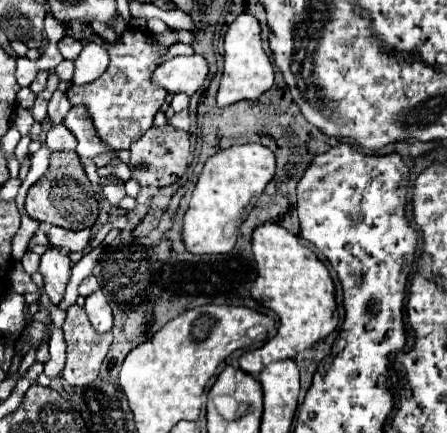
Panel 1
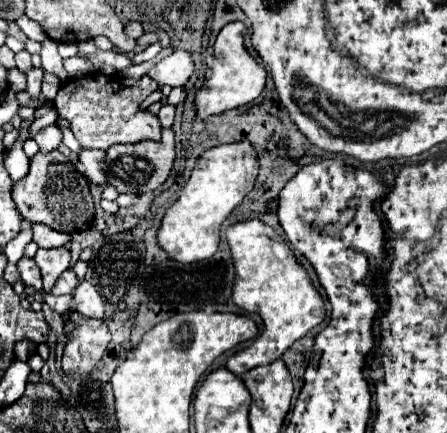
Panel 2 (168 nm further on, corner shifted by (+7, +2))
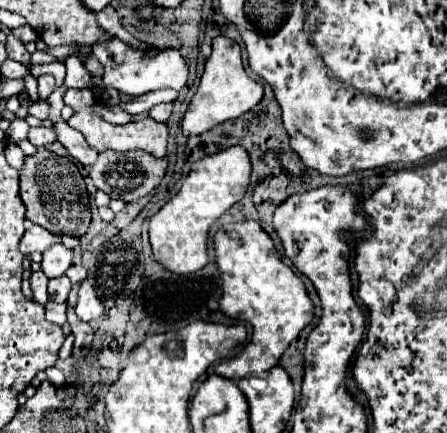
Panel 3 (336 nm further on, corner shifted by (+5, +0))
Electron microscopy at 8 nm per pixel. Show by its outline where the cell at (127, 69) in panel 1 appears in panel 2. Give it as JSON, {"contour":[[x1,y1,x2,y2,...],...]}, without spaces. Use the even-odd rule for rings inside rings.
{"contour":[[92,74,76,80,74,86,62,86,54,98,54,106,64,116,76,140,86,148,108,150,112,144,134,144,140,140,160,140,160,122,148,110,140,110,140,104,150,96,158,84,152,78,142,78,134,86,124,86,118,76]]}

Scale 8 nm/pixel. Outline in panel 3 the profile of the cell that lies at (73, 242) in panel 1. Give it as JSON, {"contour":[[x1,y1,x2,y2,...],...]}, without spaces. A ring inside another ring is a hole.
{"contour":[[30,226,20,240,20,252,26,256,32,252,44,252,46,248,50,248,56,242,60,242,60,238,56,234,42,230,42,226]]}

